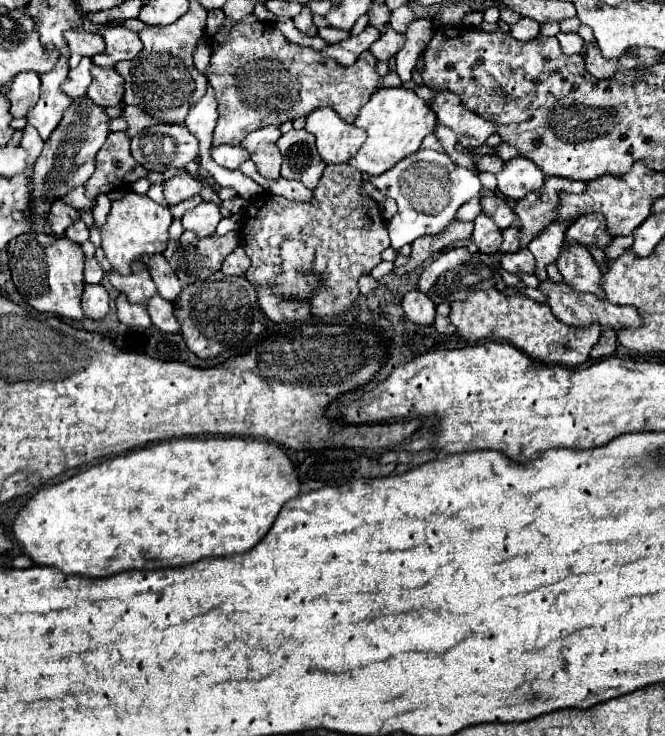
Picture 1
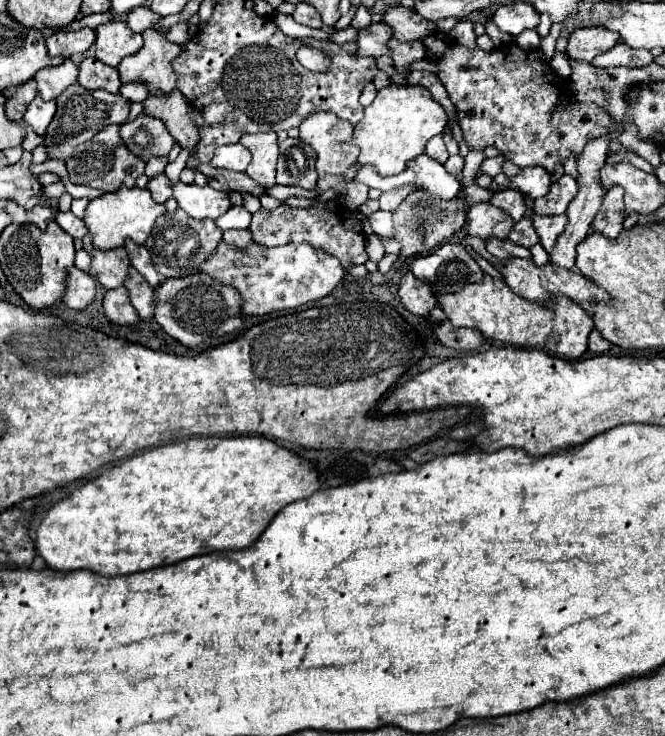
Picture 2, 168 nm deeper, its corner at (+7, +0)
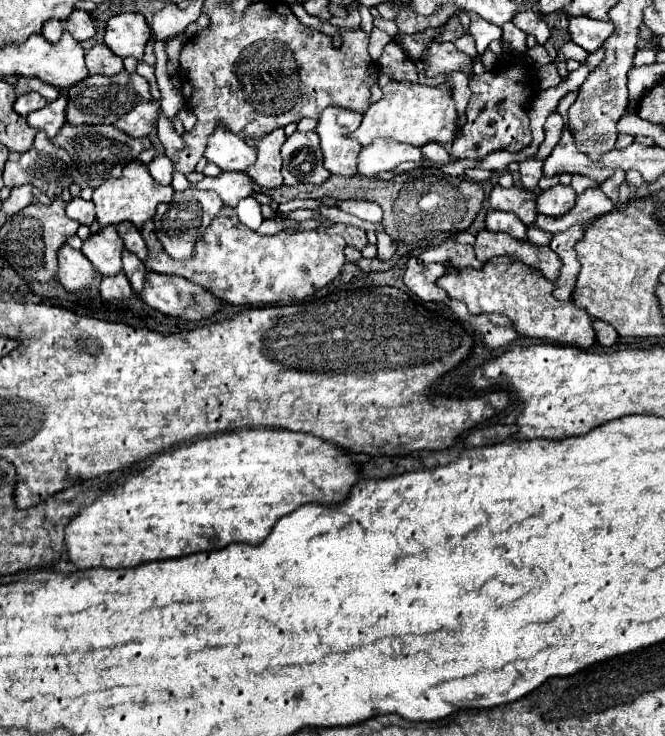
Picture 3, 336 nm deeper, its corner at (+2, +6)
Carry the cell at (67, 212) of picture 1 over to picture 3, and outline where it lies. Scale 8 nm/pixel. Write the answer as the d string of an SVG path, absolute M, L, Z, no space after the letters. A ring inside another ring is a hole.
M21 185L21 187L11 189L9 199L3 203L3 211L7 215L15 215L21 209L25 209L29 203L35 203L35 201L39 201L43 205L51 205L51 201L43 193L39 193L37 189L33 189L31 185Z

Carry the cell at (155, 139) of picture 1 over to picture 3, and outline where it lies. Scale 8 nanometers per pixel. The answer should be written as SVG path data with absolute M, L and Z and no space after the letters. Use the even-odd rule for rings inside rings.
M147 101L133 107L127 115L121 115L115 127L131 137L149 137L157 121L159 121L159 105L155 101Z

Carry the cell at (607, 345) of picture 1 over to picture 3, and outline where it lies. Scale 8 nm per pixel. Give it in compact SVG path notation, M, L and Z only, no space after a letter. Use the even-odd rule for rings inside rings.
M593 321L593 329L597 333L599 345L611 347L617 341L617 331L609 323L605 323L605 321Z

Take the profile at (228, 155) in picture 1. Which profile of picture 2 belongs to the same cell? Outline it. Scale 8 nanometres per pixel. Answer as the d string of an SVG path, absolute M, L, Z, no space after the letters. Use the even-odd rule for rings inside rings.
M222 145L216 149L210 165L218 167L218 169L230 169L230 171L244 171L250 163L250 151L240 145Z

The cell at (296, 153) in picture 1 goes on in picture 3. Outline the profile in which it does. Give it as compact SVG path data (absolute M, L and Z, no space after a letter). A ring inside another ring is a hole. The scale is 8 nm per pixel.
M295 131L281 149L283 157L283 179L285 185L299 185L299 183L325 183L331 173L323 167L323 155L319 147L319 135L315 131Z

